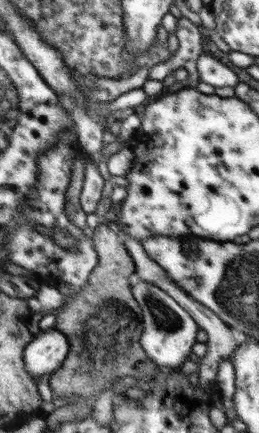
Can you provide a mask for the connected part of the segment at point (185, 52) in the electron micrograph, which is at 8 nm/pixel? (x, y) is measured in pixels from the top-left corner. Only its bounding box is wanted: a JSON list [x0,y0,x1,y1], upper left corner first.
[148,16,207,88]

